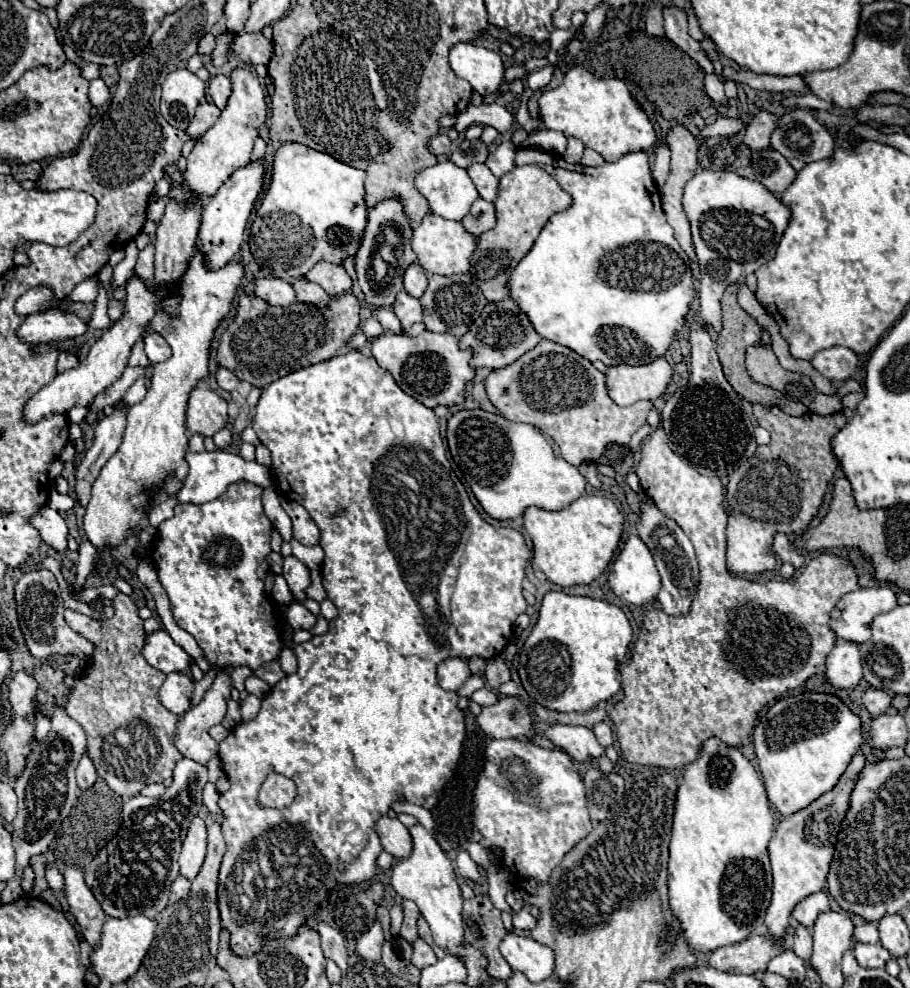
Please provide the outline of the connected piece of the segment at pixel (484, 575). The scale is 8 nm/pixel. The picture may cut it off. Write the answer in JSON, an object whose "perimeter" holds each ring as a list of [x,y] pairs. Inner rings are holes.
{"perimeter":[[[350,350],[342,356],[334,356],[332,360],[324,360],[320,364],[312,364],[308,368],[300,368],[296,372],[290,372],[288,376],[282,376],[280,380],[268,384],[262,390],[262,396],[256,406],[256,416],[252,420],[252,428],[258,434],[260,442],[266,444],[272,452],[272,472],[276,478],[276,488],[280,496],[286,500],[302,504],[316,526],[320,528],[320,546],[324,548],[324,564],[322,564],[322,584],[328,594],[328,598],[338,608],[338,618],[330,622],[330,628],[322,636],[312,636],[310,642],[304,642],[294,648],[298,658],[298,672],[286,676],[280,680],[270,694],[262,700],[262,708],[258,716],[250,722],[240,722],[234,732],[230,732],[218,746],[218,756],[224,762],[224,772],[230,780],[230,790],[220,794],[218,806],[222,810],[222,834],[226,840],[226,854],[220,866],[220,880],[218,880],[218,908],[220,908],[220,924],[222,930],[230,934],[230,948],[236,952],[236,956],[254,956],[268,938],[292,938],[296,932],[316,916],[316,910],[326,904],[330,890],[336,884],[362,884],[372,880],[372,876],[378,872],[376,858],[382,852],[380,838],[376,834],[376,822],[378,818],[386,816],[390,806],[394,802],[400,802],[402,798],[406,802],[422,806],[424,800],[436,792],[442,790],[442,786],[452,778],[452,772],[458,764],[462,742],[466,736],[464,728],[464,714],[458,708],[460,696],[454,692],[446,692],[438,686],[436,680],[436,668],[440,662],[448,658],[470,658],[480,656],[484,660],[490,660],[498,656],[510,642],[514,622],[520,614],[526,612],[526,600],[524,600],[524,588],[522,580],[526,578],[524,568],[530,558],[530,548],[526,546],[524,536],[514,528],[496,528],[488,524],[478,510],[472,506],[466,488],[458,480],[458,476],[452,470],[452,464],[446,456],[446,448],[440,436],[440,424],[432,408],[422,406],[412,396],[404,394],[400,386],[394,382],[394,378],[378,366],[378,362],[370,356],[360,354],[358,350]],[[270,772],[284,774],[296,782],[298,794],[294,802],[288,808],[262,808],[258,802],[258,790],[260,784],[266,780]],[[258,848],[258,862],[260,862],[260,876],[256,878],[256,890],[258,896],[252,900],[252,908],[248,914],[240,912],[240,904],[232,902],[230,894],[230,876],[234,872],[236,860],[244,854],[244,850]]]}

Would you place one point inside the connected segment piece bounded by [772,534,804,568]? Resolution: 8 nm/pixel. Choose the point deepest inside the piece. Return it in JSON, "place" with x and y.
{"place":[782,547]}

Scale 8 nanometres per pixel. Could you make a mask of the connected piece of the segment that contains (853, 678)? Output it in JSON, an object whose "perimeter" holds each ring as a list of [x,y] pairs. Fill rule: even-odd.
{"perimeter":[[[838,640],[826,660],[826,676],[834,688],[854,688],[862,680],[862,656],[856,642]]]}

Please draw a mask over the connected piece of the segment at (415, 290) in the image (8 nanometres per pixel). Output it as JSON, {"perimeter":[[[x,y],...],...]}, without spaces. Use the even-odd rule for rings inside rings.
{"perimeter":[[[410,264],[404,274],[404,290],[410,296],[420,298],[426,288],[428,288],[428,274],[424,272],[424,268],[420,268],[420,264]]]}

